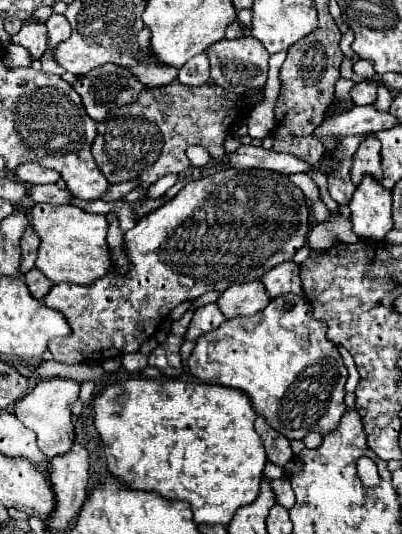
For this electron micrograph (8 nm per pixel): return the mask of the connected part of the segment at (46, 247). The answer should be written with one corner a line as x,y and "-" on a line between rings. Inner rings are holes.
38,203
30,211
30,223
42,239
38,247
36,267
52,283
66,281
76,285
92,285
96,279
108,275
108,271
112,269
112,257
106,243
108,229
106,215
86,213
76,205

